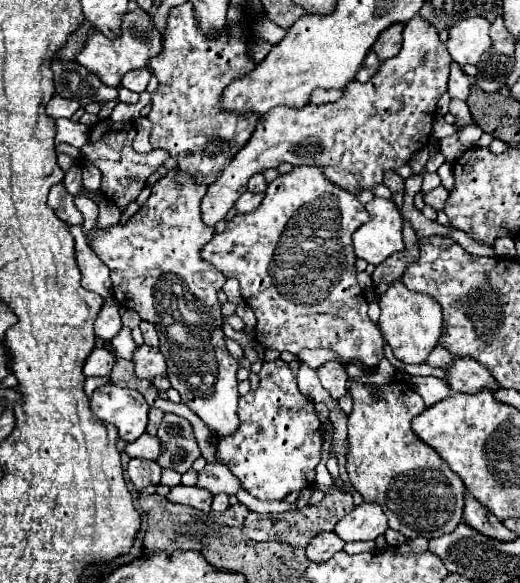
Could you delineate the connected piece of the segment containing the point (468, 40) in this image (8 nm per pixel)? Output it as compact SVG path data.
M469 17L451 27L447 49L453 61L457 61L461 67L467 63L477 65L477 61L481 61L481 55L489 51L489 29L491 23L483 17Z

